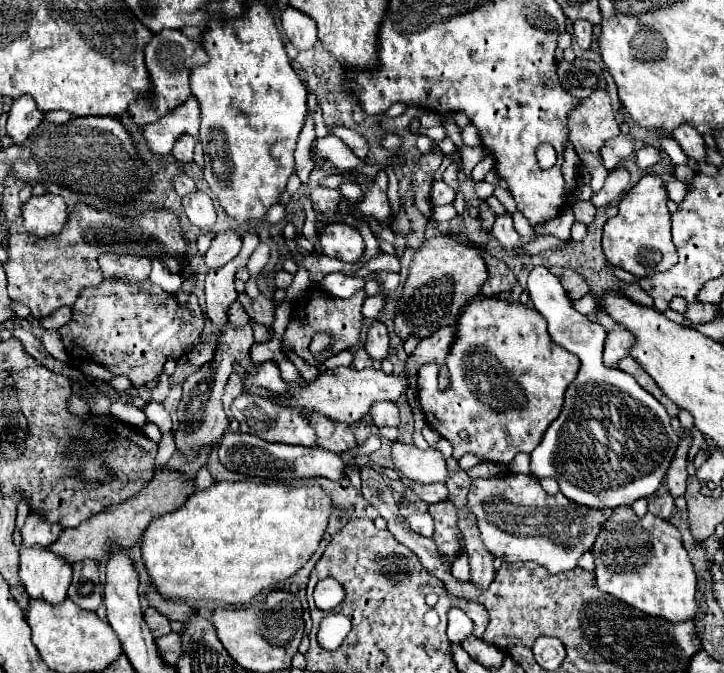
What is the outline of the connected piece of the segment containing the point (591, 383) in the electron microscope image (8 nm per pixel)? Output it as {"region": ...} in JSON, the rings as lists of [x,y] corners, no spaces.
{"region":[[[534,267],[530,271],[526,289],[534,303],[534,309],[546,319],[552,341],[580,359],[580,371],[566,389],[564,407],[558,419],[552,421],[540,445],[530,455],[532,475],[538,479],[554,477],[560,485],[560,493],[564,493],[564,497],[568,497],[572,503],[600,511],[620,505],[632,505],[640,497],[650,497],[660,487],[672,455],[676,453],[676,447],[680,443],[678,433],[670,425],[670,415],[650,393],[646,393],[636,383],[636,379],[620,369],[610,369],[602,363],[606,331],[598,323],[588,321],[584,315],[572,309],[572,301],[566,297],[564,287],[546,267]]]}

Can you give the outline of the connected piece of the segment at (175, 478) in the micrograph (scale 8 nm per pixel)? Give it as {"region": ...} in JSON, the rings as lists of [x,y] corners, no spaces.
{"region":[[[166,469],[158,471],[154,475],[154,479],[144,489],[140,489],[140,493],[136,493],[134,497],[126,499],[124,503],[110,505],[108,509],[104,509],[96,517],[90,517],[88,521],[84,521],[80,527],[64,529],[60,539],[50,549],[54,553],[60,553],[62,557],[66,557],[72,563],[86,561],[86,559],[94,559],[94,561],[106,559],[108,543],[116,543],[122,549],[134,547],[140,541],[144,529],[148,527],[148,523],[152,519],[156,519],[156,517],[160,517],[164,513],[176,511],[186,501],[186,497],[190,497],[192,493],[194,493],[194,481],[192,479],[186,481],[182,475],[166,471]]]}

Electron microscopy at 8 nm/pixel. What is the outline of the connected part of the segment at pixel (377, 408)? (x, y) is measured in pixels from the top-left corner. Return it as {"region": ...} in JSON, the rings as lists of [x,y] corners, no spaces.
{"region":[[[380,401],[380,403],[372,405],[370,415],[372,415],[372,421],[376,427],[398,427],[398,423],[400,423],[398,407],[392,401]]]}

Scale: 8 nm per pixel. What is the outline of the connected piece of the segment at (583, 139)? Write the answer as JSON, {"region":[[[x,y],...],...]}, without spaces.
{"region":[[[598,89],[596,93],[592,93],[592,97],[580,101],[572,113],[568,113],[568,131],[570,131],[570,141],[574,143],[574,149],[582,161],[582,165],[588,169],[588,173],[592,175],[592,181],[590,181],[590,187],[592,191],[600,191],[602,185],[604,185],[604,179],[608,175],[608,171],[604,169],[602,165],[602,157],[600,157],[600,147],[616,137],[620,133],[620,127],[614,119],[614,113],[612,113],[612,105],[610,105],[610,97],[604,89]]]}

